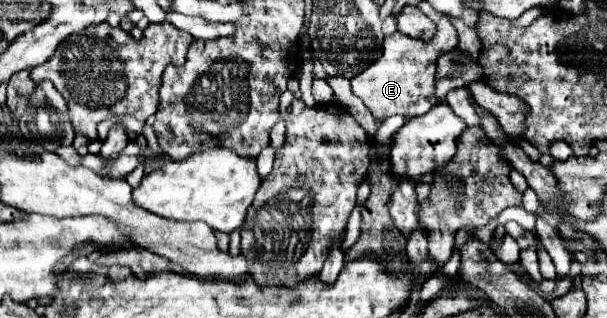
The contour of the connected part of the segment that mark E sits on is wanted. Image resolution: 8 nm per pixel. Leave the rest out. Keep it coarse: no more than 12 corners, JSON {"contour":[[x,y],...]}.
{"contour":[[448,17],[430,39],[396,31],[382,57],[352,77],[378,119],[422,115],[436,61],[456,49]]}

